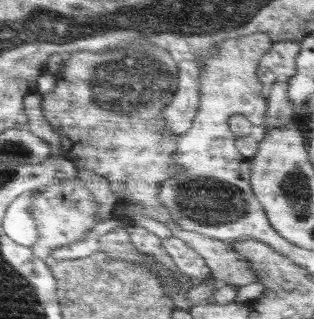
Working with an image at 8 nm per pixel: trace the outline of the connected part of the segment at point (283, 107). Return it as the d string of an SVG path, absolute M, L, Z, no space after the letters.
M278 80L274 82L270 88L270 94L266 98L266 121L256 127L256 133L259 137L266 132L270 132L272 128L280 128L280 126L288 125L293 122L292 102L288 98L288 82L286 80Z

